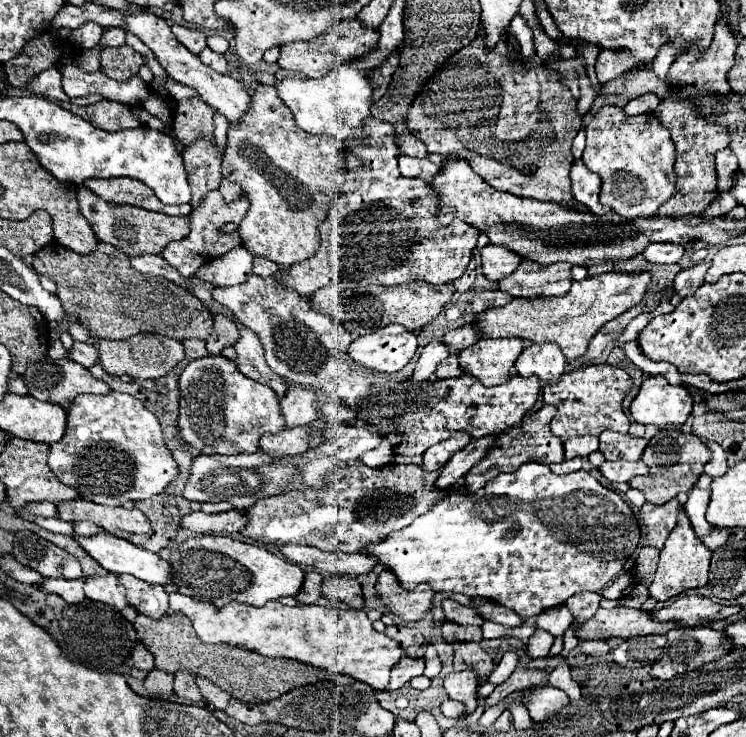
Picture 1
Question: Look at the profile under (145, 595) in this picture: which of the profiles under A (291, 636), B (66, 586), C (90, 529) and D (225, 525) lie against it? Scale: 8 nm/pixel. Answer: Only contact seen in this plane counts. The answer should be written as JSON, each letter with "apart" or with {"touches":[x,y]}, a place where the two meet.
{"A":{"touches":[168,603]},"B":"apart","C":"apart","D":"apart"}

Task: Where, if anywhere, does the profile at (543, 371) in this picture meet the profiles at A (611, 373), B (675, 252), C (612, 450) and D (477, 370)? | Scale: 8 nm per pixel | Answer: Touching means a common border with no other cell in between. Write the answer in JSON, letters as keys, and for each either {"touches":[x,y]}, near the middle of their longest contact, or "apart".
{"A":{"touches":[555,381]},"B":"apart","C":"apart","D":{"touches":[516,359]}}

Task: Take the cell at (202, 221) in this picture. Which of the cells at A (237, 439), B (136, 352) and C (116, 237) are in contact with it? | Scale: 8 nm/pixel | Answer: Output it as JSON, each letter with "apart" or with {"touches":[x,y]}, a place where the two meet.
{"A":"apart","B":"apart","C":{"touches":[178,239]}}

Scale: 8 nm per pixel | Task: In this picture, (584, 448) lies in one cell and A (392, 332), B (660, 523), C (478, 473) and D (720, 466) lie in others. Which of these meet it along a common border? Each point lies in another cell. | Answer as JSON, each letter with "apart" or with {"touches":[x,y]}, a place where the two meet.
{"A":"apart","B":"apart","C":{"touches":[563,449]},"D":"apart"}

